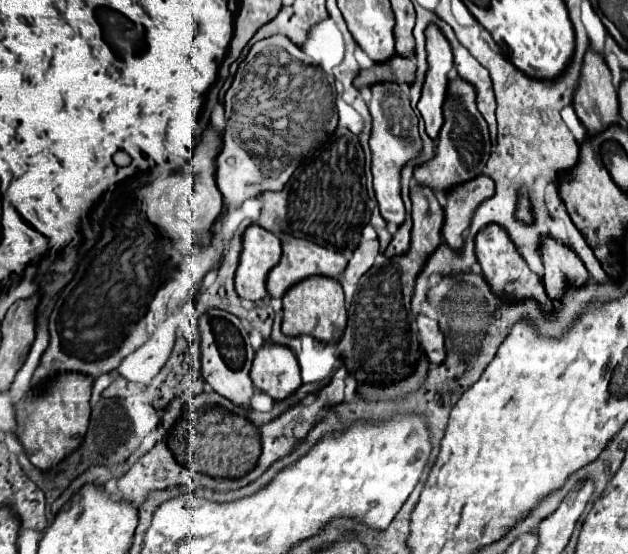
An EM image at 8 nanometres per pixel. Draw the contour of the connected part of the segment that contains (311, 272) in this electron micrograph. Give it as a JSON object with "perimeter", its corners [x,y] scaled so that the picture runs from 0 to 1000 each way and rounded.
{"perimeter":[[[446,424],[446,431],[449,431],[449,468],[433,486],[433,493],[427,496],[427,529],[433,536],[452,536],[452,529],[465,514],[471,514],[471,511],[478,511],[478,507],[484,507],[490,500],[513,496],[513,500],[538,504],[548,493],[551,478],[554,478],[554,468],[548,460],[541,460],[535,453],[525,453],[525,449],[516,449],[516,446],[510,446],[503,439],[468,431],[465,424]]]}

